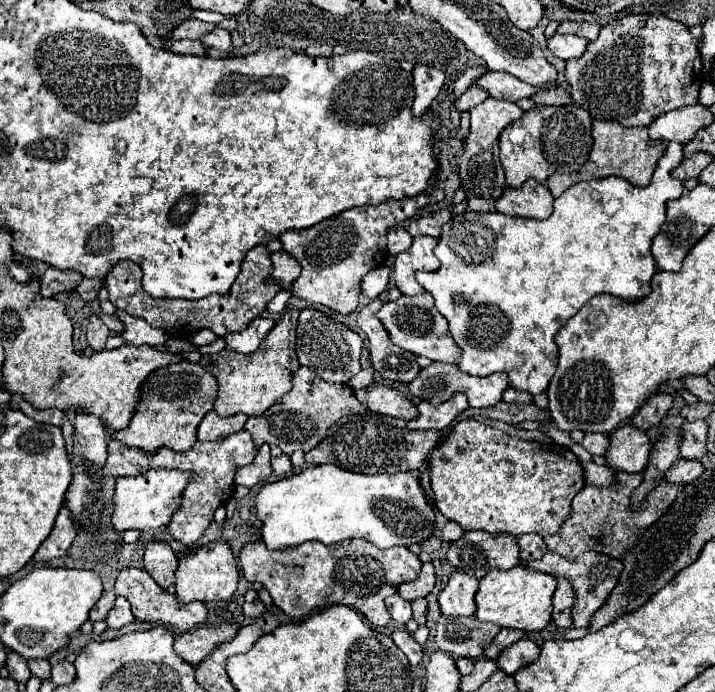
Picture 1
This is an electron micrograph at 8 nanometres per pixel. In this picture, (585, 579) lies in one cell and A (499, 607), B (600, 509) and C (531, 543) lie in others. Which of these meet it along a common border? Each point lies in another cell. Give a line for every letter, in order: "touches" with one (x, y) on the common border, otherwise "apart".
A: touches (538, 570)
B: touches (582, 553)
C: touches (534, 559)

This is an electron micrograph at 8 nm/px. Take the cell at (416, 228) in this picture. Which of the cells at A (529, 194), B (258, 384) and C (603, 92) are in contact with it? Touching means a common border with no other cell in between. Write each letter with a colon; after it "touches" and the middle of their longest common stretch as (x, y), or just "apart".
A: apart
B: apart
C: apart

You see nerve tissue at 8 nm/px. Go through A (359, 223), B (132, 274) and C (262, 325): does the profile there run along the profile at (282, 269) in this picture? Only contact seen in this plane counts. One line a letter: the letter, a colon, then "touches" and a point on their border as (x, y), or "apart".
A: touches (298, 264)
B: touches (271, 272)
C: apart

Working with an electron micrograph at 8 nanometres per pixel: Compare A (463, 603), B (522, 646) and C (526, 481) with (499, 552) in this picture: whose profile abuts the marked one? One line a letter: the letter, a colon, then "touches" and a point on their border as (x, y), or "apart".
A: touches (467, 572)
B: apart
C: touches (491, 532)

